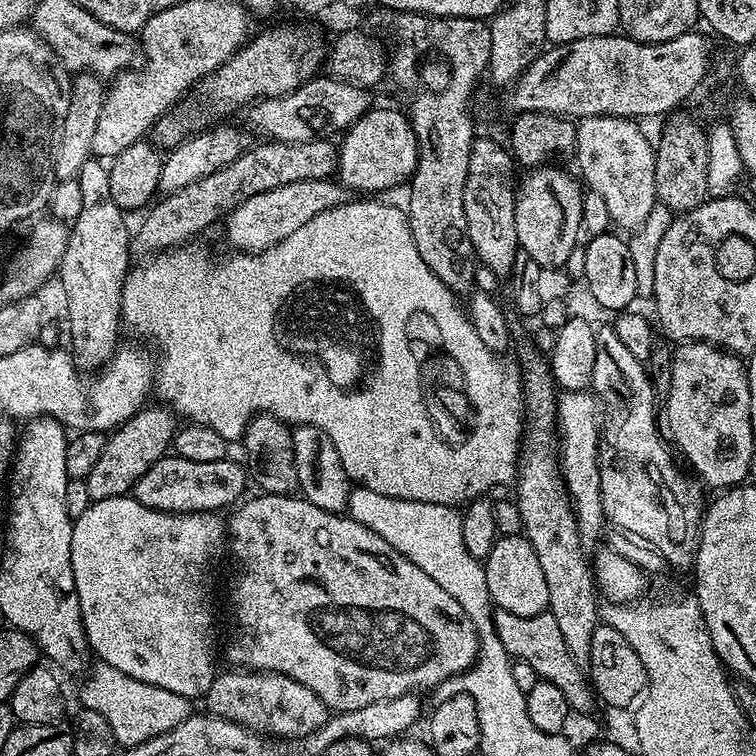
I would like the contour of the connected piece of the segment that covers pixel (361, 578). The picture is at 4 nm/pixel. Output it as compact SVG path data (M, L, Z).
M296 494L257 496L257 500L245 499L231 513L233 516L226 520L226 540L236 559L236 581L232 584L232 637L228 640L228 660L232 664L229 665L250 672L286 674L294 678L294 682L302 682L306 690L314 690L328 709L338 713L416 694L420 692L419 688L436 688L443 680L451 681L475 664L476 657L480 655L480 639L476 636L472 619L464 613L462 606L458 606L458 602L454 602L454 598L450 598L450 594L446 594L446 590L442 590L442 586L438 586L438 582L434 582L434 578L430 578L430 574L426 574L426 570L414 566L414 562L398 554L386 538L378 538L374 530L362 526L362 522L353 520L347 514L327 512Z

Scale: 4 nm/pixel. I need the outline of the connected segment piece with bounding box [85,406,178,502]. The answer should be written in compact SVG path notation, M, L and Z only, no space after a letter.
M145 406L133 414L125 424L111 429L110 435L104 441L104 449L98 462L94 462L90 474L85 479L92 502L129 495L138 478L142 478L142 474L146 474L146 470L154 466L154 462L169 455L172 439L176 436L178 417L171 408L159 407Z

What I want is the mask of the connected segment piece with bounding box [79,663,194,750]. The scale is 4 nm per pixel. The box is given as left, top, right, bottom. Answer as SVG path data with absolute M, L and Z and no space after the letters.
M97 663L95 667L87 673L88 681L80 688L79 703L90 710L98 710L98 714L106 718L121 749L138 746L147 739L166 734L193 715L193 701L187 696L174 694L174 690L162 690L162 686L138 682L138 678L130 678L130 674L122 674L122 670L114 670L114 666L109 664Z

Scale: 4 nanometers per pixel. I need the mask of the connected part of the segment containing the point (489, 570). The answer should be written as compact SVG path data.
M523 534L500 536L482 563L488 597L499 611L522 614L522 618L530 618L547 609L550 590L546 590L542 565L538 562L538 554L534 554L534 546L530 546Z

